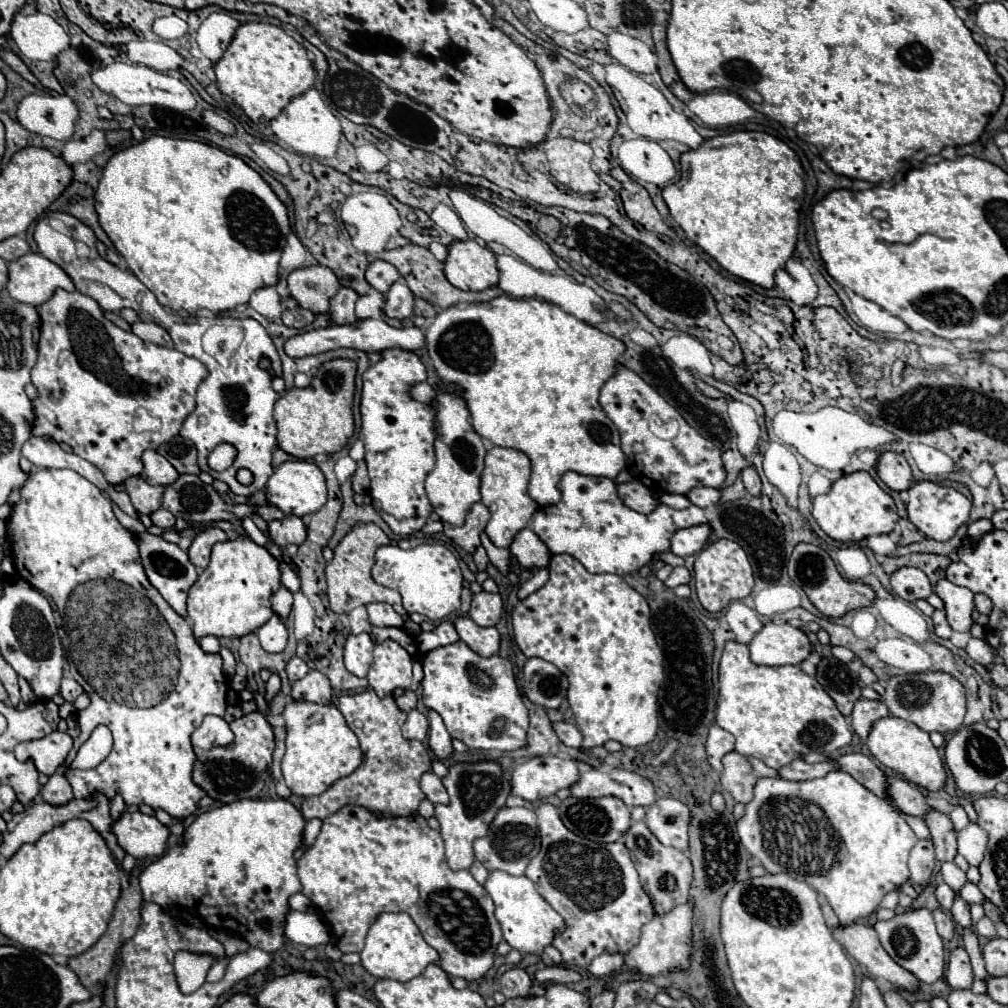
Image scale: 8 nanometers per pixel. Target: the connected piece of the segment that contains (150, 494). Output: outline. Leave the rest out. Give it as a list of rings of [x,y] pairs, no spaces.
[[[133,476],[125,480],[125,490],[131,496],[131,502],[137,512],[141,514],[151,514],[161,506],[161,494],[163,486],[149,486],[143,478]]]

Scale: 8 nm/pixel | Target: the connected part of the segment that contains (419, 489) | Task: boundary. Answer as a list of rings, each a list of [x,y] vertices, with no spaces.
[[[389,348],[383,354],[383,360],[377,364],[371,364],[365,374],[363,374],[363,398],[361,398],[361,422],[363,422],[363,442],[365,442],[365,464],[369,470],[371,478],[371,502],[375,510],[381,514],[381,518],[389,524],[393,532],[403,532],[403,534],[413,534],[421,530],[433,512],[433,506],[425,494],[423,482],[425,476],[433,470],[435,466],[435,452],[433,452],[433,410],[429,404],[415,402],[409,398],[407,388],[413,382],[423,382],[427,378],[425,366],[421,360],[405,352],[401,348]]]

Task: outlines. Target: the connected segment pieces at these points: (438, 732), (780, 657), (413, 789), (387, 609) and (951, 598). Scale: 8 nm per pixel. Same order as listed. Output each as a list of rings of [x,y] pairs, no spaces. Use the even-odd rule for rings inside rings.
[[[429,710],[429,746],[431,750],[435,752],[435,756],[439,760],[443,758],[449,758],[453,754],[453,748],[451,748],[451,736],[443,724],[443,718],[435,712],[435,710]]]
[[[765,624],[749,644],[751,660],[761,666],[801,664],[811,654],[809,638],[791,624]]]
[[[369,688],[359,694],[339,696],[337,708],[345,716],[347,726],[355,732],[355,736],[361,742],[363,762],[353,774],[339,778],[321,796],[307,798],[301,806],[305,820],[311,820],[311,818],[325,820],[329,814],[337,812],[345,804],[365,806],[367,810],[383,814],[383,816],[415,814],[419,808],[419,802],[425,798],[425,794],[419,788],[419,778],[423,772],[427,772],[431,768],[431,756],[423,742],[405,740],[401,736],[401,726],[405,724],[407,712],[403,712],[397,706],[393,696],[379,698]]]
[[[385,602],[367,604],[367,612],[369,612],[369,622],[373,626],[397,626],[397,628],[403,628],[403,618],[393,610],[393,606],[389,606]]]
[[[941,578],[941,582],[937,582],[937,586],[933,590],[945,604],[945,614],[947,614],[949,626],[959,632],[969,632],[969,626],[973,624],[973,620],[971,620],[973,592],[949,582],[947,578]]]

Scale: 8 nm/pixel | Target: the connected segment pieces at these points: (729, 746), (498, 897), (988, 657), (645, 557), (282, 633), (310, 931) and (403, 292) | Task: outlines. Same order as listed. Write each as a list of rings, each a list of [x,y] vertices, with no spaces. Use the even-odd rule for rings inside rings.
[[[711,726],[709,728],[709,736],[707,736],[707,744],[705,744],[705,748],[707,748],[707,760],[709,760],[709,764],[717,772],[723,770],[721,760],[723,760],[725,754],[733,752],[733,746],[735,746],[733,734],[729,734],[727,730],[721,730],[719,726]]]
[[[495,870],[489,874],[485,890],[495,902],[495,916],[501,924],[503,938],[521,954],[541,956],[545,946],[553,944],[553,938],[561,934],[561,930],[565,930],[565,920],[545,902],[545,898],[541,898],[535,884],[527,876],[511,876],[507,872]]]
[[[971,638],[965,650],[967,650],[967,654],[969,654],[975,662],[979,662],[979,664],[983,664],[983,666],[989,666],[989,664],[993,662],[993,648],[991,648],[985,640]]]
[[[565,472],[559,486],[561,502],[541,506],[533,514],[533,532],[547,544],[551,554],[571,554],[589,572],[611,572],[623,576],[641,570],[655,558],[655,554],[669,552],[671,536],[677,530],[707,522],[703,508],[699,506],[675,510],[659,504],[659,508],[649,515],[629,510],[629,506],[617,498],[617,484],[611,478]]]
[[[273,614],[271,620],[257,630],[257,634],[259,634],[261,646],[267,652],[281,652],[287,646],[287,628],[277,614]]]
[[[289,912],[285,918],[285,936],[303,946],[319,946],[331,942],[329,926],[317,914]]]
[[[395,282],[395,284],[391,286],[391,290],[387,292],[385,314],[387,314],[389,318],[405,320],[405,318],[409,318],[411,312],[413,312],[413,302],[415,302],[413,292],[411,292],[403,282]]]

